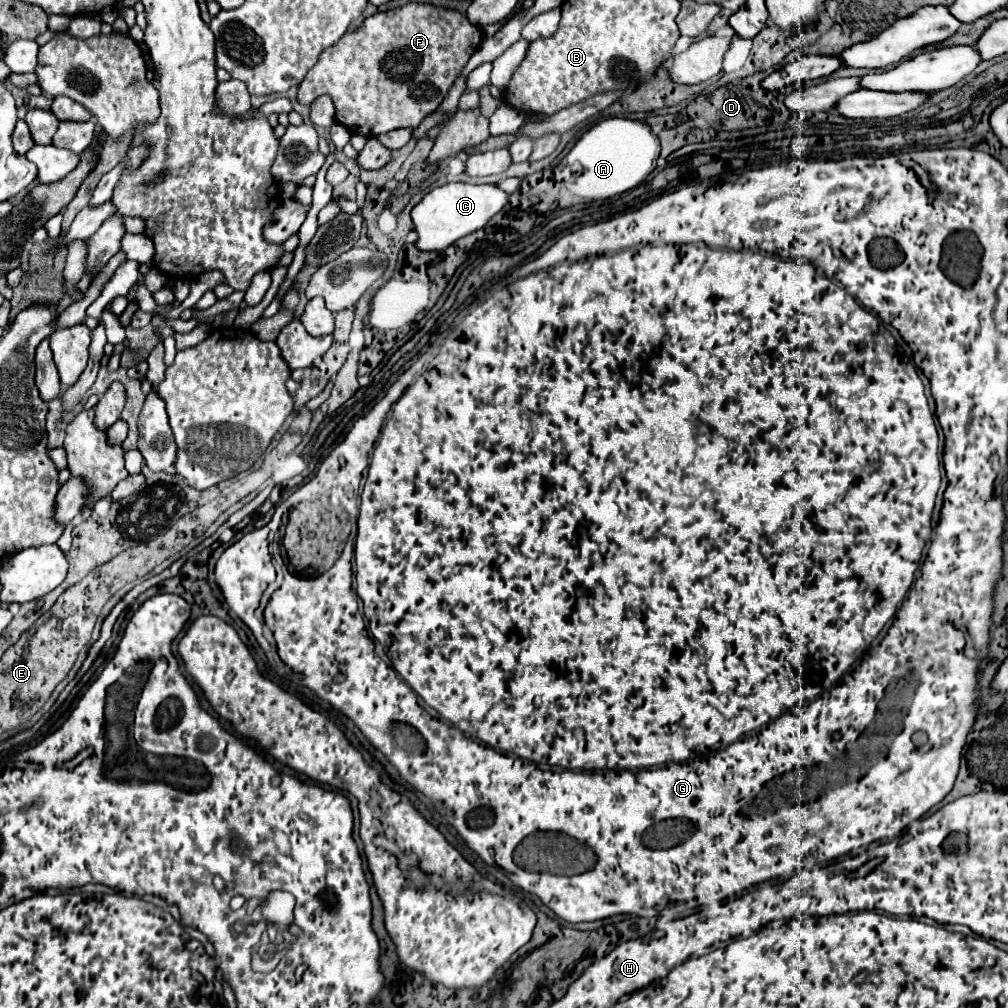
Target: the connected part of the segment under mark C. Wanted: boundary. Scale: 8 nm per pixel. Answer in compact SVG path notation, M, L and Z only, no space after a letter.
M448 183L444 187L436 187L428 195L424 195L424 199L412 209L414 229L418 231L416 245L422 251L442 251L458 239L482 229L508 203L510 195L502 191L498 185Z

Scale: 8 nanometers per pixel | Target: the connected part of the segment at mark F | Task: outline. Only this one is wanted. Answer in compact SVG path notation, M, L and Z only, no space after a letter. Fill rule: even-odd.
M406 3L398 9L368 17L356 31L346 33L336 45L328 47L300 83L298 99L310 105L316 97L330 95L336 105L336 121L346 125L352 133L362 133L366 137L378 137L380 133L400 127L416 129L440 107L482 39L482 29L472 25L460 11L434 7L430 3Z

